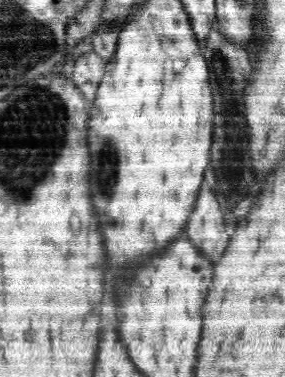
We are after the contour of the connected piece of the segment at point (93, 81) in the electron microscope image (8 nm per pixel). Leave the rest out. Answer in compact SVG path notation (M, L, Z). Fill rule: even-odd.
M93 50L80 55L75 61L72 80L87 101L95 101L95 95L106 70L106 62Z

